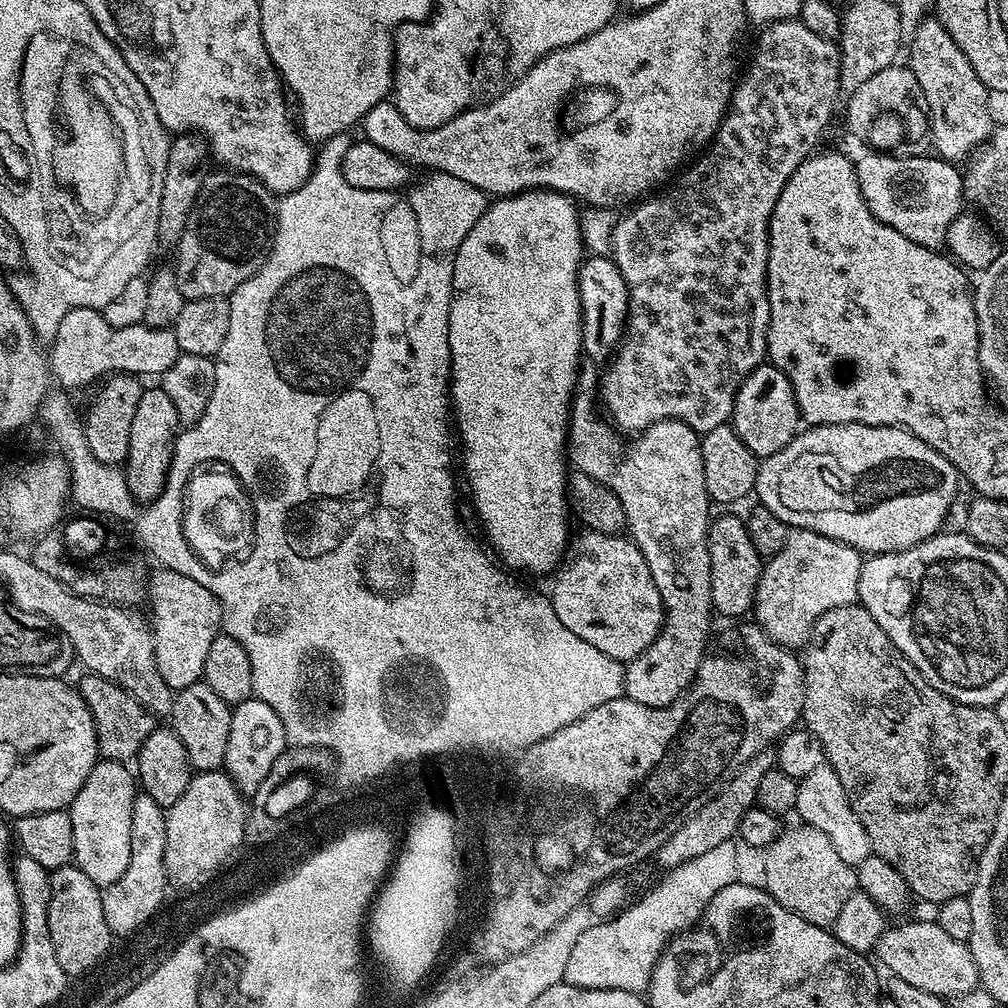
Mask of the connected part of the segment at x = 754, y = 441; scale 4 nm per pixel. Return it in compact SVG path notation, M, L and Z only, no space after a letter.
M770 362L758 365L745 378L736 395L732 419L738 438L746 442L746 446L758 458L763 458L782 450L801 431L802 421L798 402L794 398L794 386L790 386L790 378L782 374Z

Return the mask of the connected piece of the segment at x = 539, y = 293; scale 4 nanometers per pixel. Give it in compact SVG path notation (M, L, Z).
M537 188L530 192L519 192L517 196L501 196L493 199L482 214L482 218L474 222L474 230L470 230L466 238L462 238L462 246L458 246L454 258L452 301L448 323L450 358L452 359L450 412L454 417L455 431L456 428L460 431L460 440L464 443L464 476L468 479L469 486L472 487L472 504L476 507L476 516L480 519L489 542L492 543L491 551L509 569L525 568L528 572L549 571L548 573L551 573L565 559L570 548L570 535L568 536L570 468L566 463L566 445L569 411L572 406L573 392L576 391L577 373L582 363L582 314L578 294L578 273L580 273L580 265L585 252L584 238L580 233L580 212L577 201L562 192L550 192L547 188Z

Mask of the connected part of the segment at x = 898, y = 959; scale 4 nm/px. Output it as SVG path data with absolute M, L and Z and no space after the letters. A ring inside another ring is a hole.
M913 918L908 922L897 928L885 927L874 949L875 959L881 965L884 963L892 976L902 978L902 982L910 982L910 986L918 986L918 990L926 990L926 994L959 998L976 992L980 975L967 943L950 938L950 934L946 934L946 930L936 922L920 922Z

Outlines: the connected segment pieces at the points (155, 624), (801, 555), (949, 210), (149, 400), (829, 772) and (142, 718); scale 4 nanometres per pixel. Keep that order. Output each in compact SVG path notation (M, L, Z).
M165 567L156 571L160 572L153 576L151 573L147 586L148 600L152 604L150 624L157 666L163 681L173 690L179 690L201 683L210 642L214 642L214 638L222 632L224 607L217 596L202 586L202 582L194 582L194 578Z
M805 528L789 531L786 546L778 554L767 557L760 570L760 581L756 587L754 617L764 627L763 633L785 650L800 650L805 647L812 633L814 622L838 606L857 603L860 594L861 553L837 540L826 538Z
M868 150L865 156L855 157L854 167L856 169L856 177L858 178L858 186L862 190L862 198L866 202L866 206L870 206L870 210L874 214L874 218L881 220L886 226L890 226L894 230L898 230L898 234L906 234L906 238L910 238L910 242L918 242L918 246L926 246L937 250L945 247L948 231L950 226L962 214L960 207L965 207L964 199L964 178L961 169L955 163L949 162L939 155L932 156L894 156L898 154L889 154L887 151Z
M147 387L138 400L137 412L130 426L130 450L126 461L128 489L137 503L152 503L160 496L168 480L172 450L180 428L178 412L164 388Z
M827 763L798 781L798 802L794 812L800 815L803 823L822 830L822 834L830 838L842 862L857 866L873 853L870 834L866 834L866 826L862 826L858 814L854 814L854 806L842 786L842 778L838 778L836 771Z
M84 674L80 684L78 683L78 691L94 718L100 756L106 760L135 761L138 750L142 750L142 742L146 742L146 738L150 738L150 734L158 726L152 713L122 686L101 676Z

